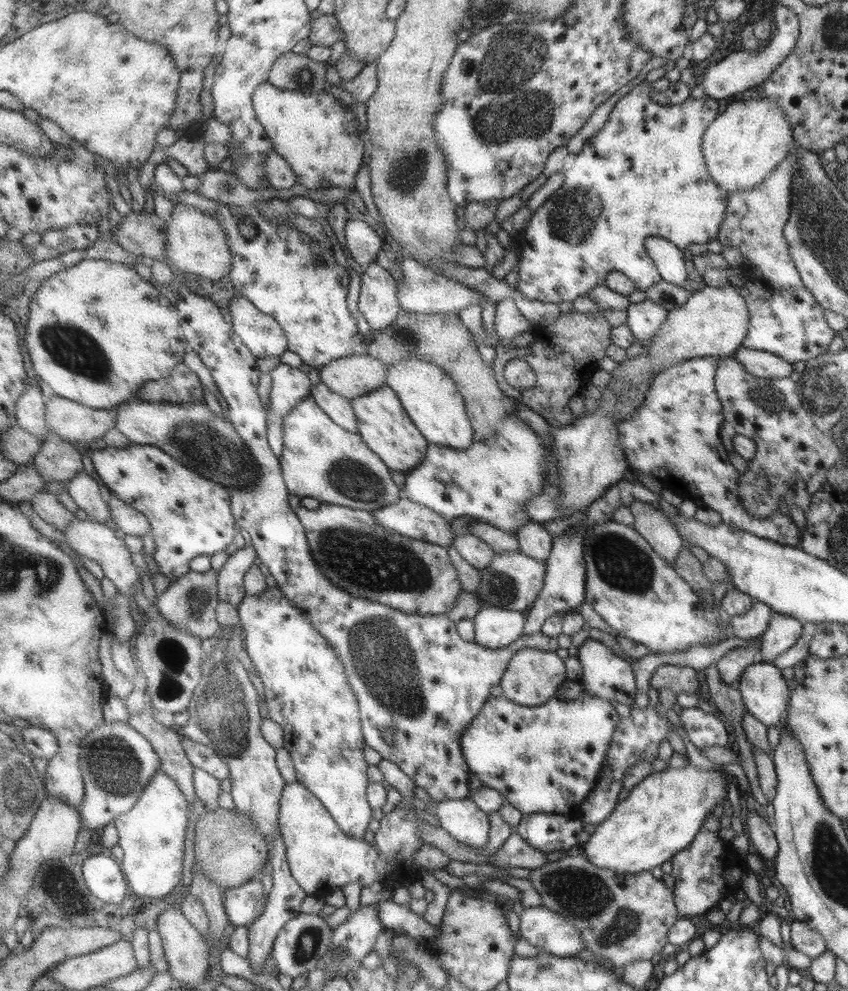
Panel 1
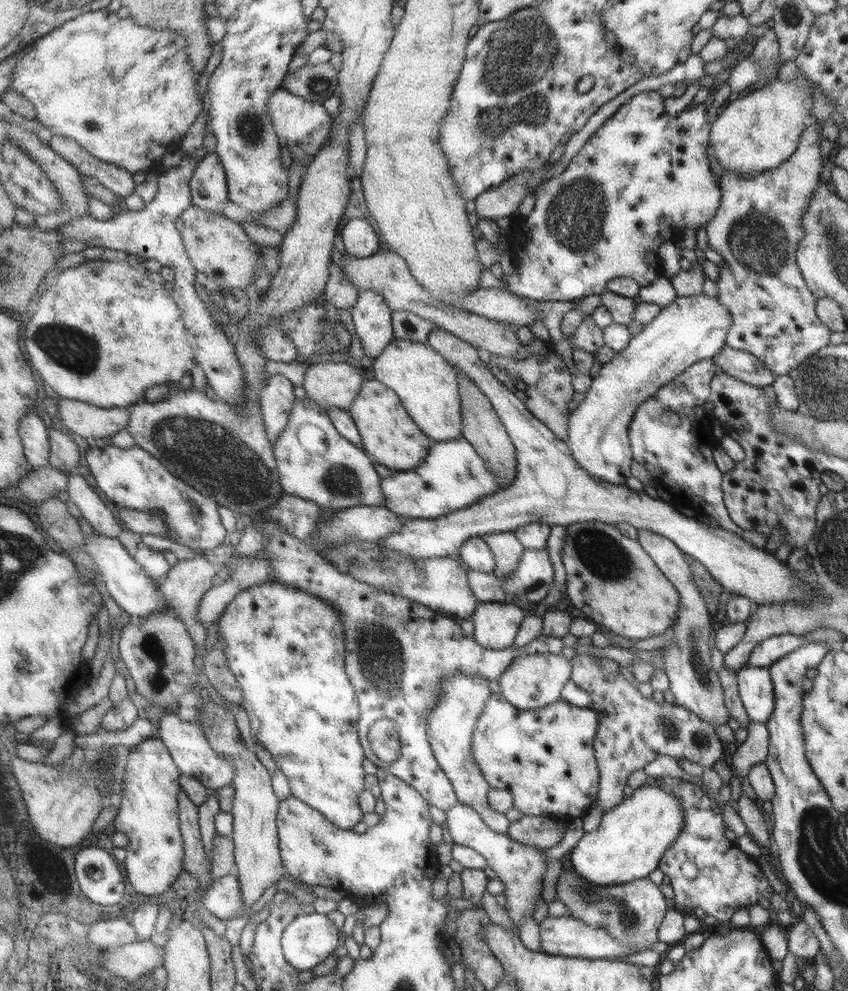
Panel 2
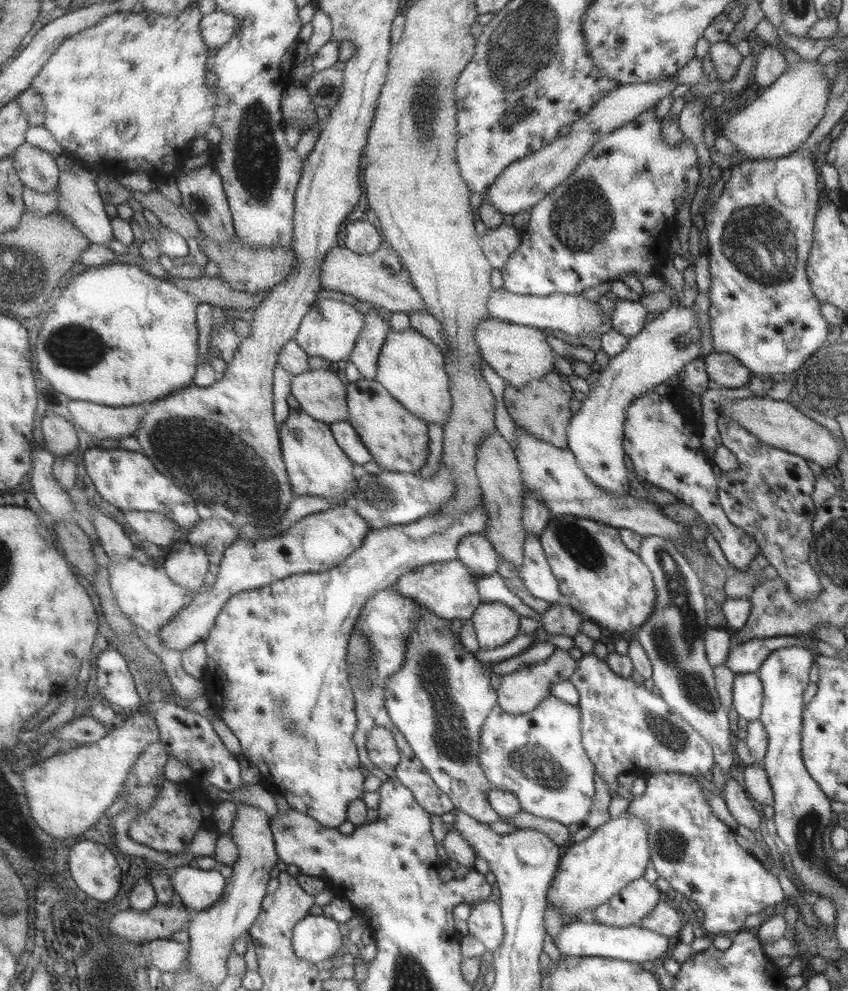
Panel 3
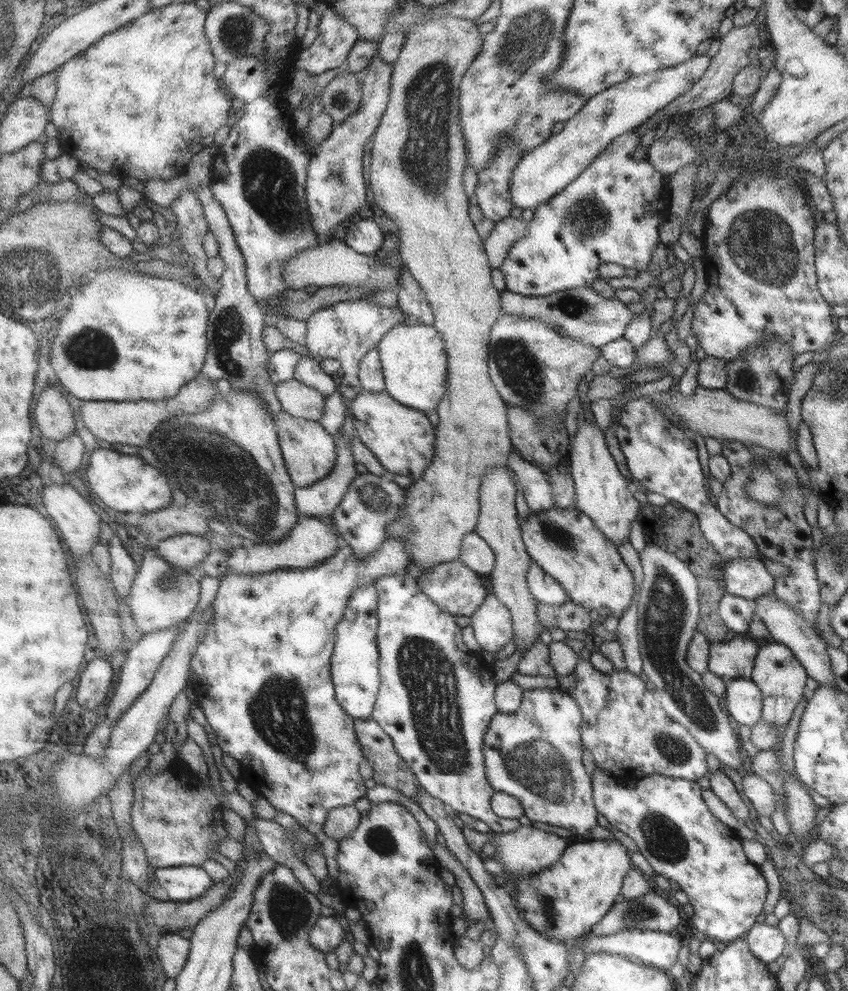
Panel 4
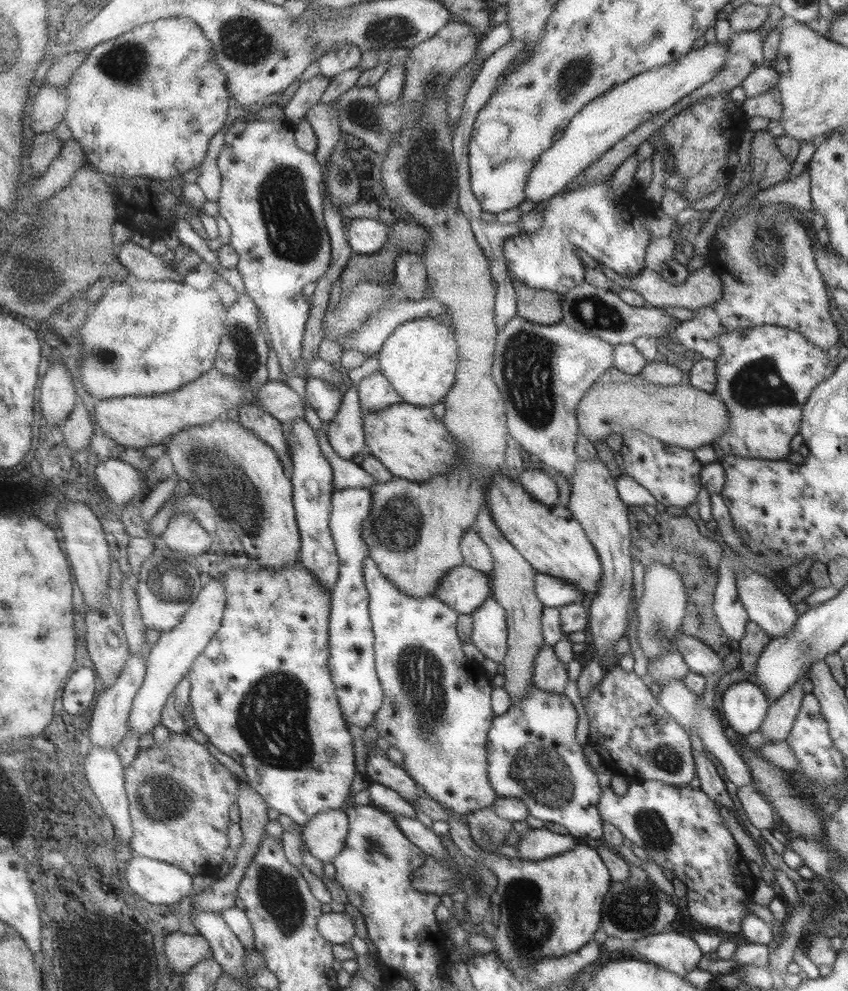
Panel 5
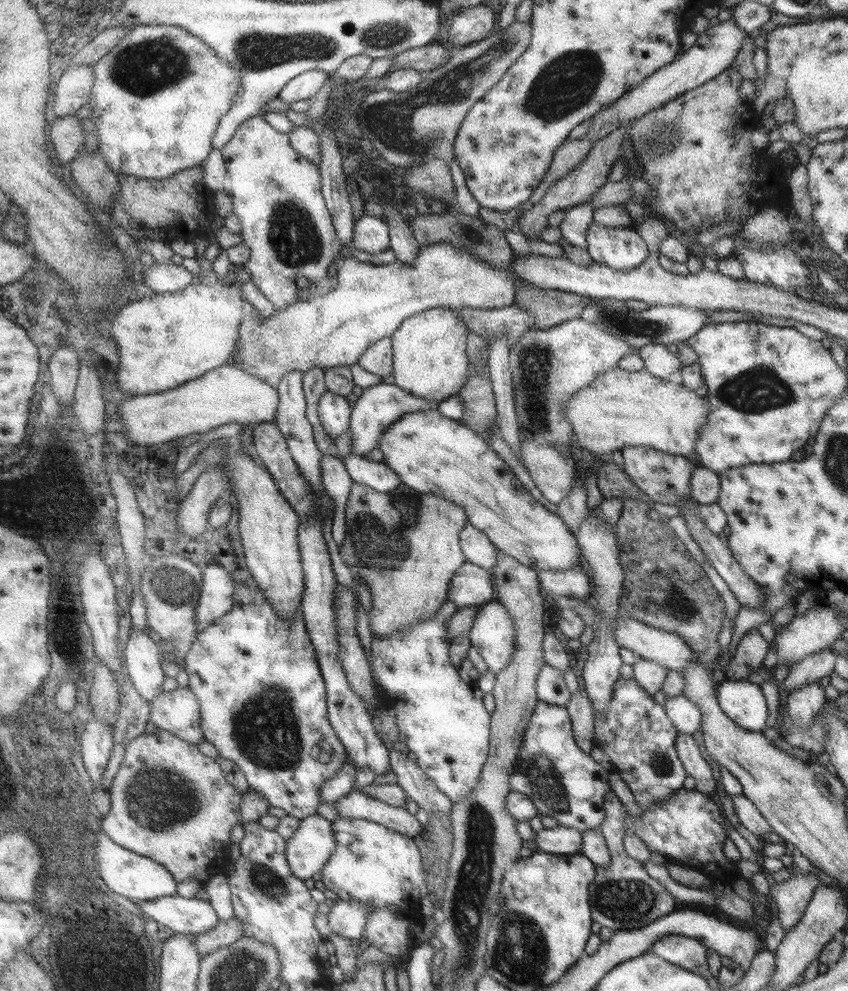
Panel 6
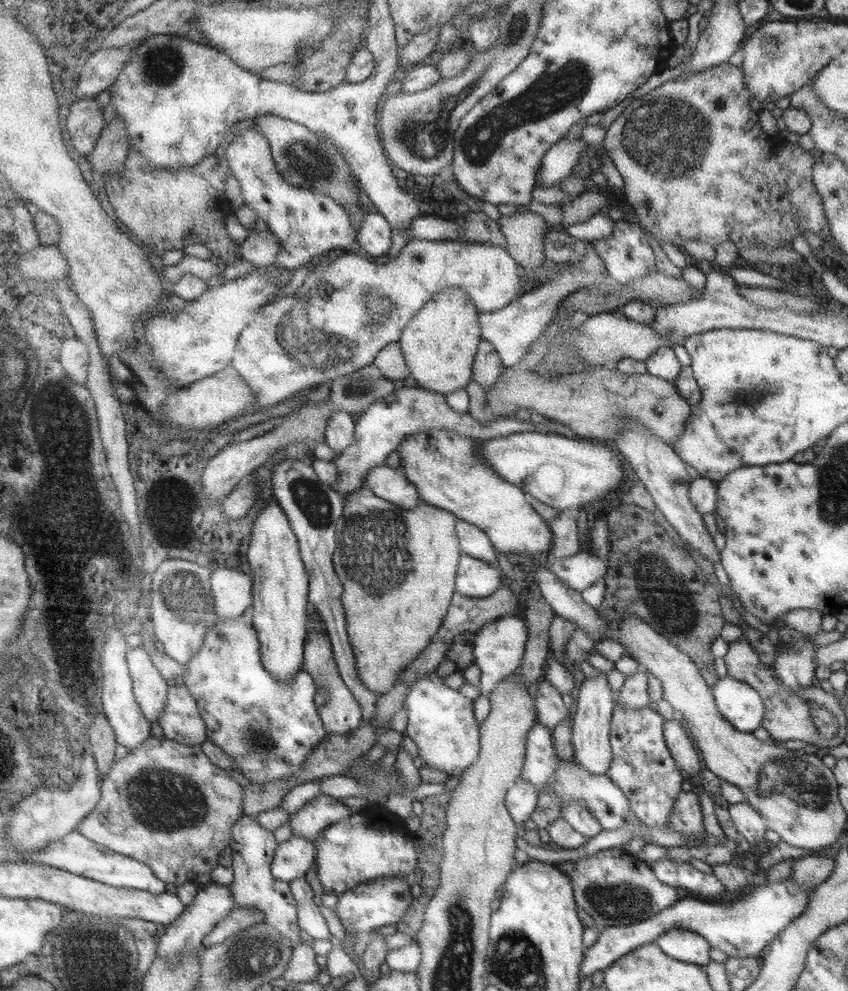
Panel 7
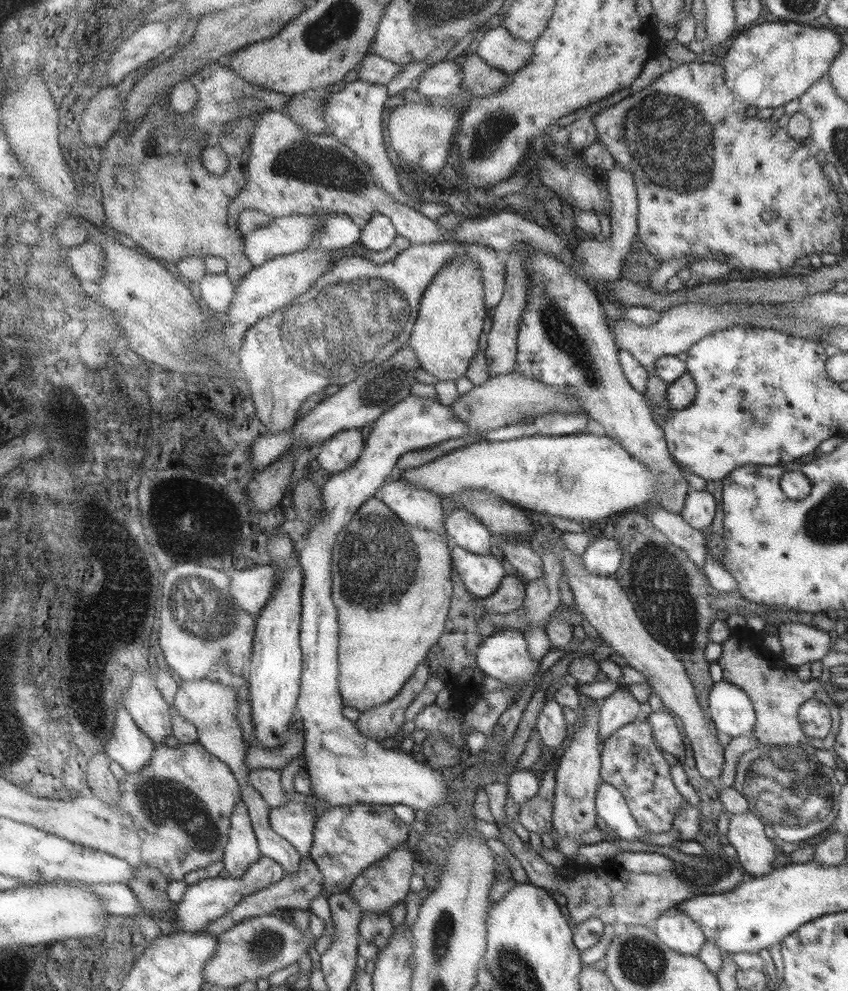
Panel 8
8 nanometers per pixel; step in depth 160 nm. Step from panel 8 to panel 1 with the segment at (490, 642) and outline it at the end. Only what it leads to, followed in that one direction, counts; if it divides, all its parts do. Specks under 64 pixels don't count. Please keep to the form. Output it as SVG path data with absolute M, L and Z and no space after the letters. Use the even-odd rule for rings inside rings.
M481 605L474 622L474 642L485 648L509 646L523 634L525 618L521 612L496 606Z

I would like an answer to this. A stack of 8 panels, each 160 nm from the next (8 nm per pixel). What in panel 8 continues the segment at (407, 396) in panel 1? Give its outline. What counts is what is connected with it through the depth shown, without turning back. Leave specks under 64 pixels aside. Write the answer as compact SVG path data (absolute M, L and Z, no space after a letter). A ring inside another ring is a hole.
M457 251L436 270L424 288L407 346L417 356L420 369L438 381L455 382L464 376L470 360L482 346L479 335L487 316L481 270L469 255Z

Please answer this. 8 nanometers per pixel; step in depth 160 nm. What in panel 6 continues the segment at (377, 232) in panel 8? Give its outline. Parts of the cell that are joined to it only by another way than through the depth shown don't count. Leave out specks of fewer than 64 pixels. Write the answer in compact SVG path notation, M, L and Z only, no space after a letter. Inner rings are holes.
M361 216L354 224L351 246L363 253L382 253L389 246L388 226L384 219Z

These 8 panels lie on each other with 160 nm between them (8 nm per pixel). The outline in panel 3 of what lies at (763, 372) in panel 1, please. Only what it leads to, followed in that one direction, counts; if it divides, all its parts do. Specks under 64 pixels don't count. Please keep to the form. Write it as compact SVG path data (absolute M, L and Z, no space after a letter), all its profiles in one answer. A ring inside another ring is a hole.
M707 349L703 357L705 373L709 377L712 387L737 389L745 386L753 374L728 353L717 353Z

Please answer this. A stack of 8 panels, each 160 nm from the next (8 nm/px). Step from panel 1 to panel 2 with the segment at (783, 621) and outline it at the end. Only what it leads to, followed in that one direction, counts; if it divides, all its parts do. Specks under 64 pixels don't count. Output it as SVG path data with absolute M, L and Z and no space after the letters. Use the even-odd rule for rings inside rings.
M778 634L769 636L758 642L746 658L745 665L757 666L759 668L772 665L778 658L785 656L788 652L799 648L806 640L803 636L794 634Z

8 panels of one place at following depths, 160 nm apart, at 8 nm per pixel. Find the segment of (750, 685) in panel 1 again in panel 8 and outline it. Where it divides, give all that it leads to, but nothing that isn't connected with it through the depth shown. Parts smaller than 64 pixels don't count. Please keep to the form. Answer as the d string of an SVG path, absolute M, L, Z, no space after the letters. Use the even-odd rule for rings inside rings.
M721 680L708 692L708 718L723 738L749 735L754 728L755 713L744 690Z

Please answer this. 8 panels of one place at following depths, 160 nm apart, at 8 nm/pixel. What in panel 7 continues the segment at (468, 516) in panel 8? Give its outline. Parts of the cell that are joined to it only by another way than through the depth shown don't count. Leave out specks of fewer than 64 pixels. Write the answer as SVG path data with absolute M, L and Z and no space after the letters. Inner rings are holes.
M461 519L455 521L454 527L461 553L491 563L497 568L496 550L490 543L488 536L481 529Z

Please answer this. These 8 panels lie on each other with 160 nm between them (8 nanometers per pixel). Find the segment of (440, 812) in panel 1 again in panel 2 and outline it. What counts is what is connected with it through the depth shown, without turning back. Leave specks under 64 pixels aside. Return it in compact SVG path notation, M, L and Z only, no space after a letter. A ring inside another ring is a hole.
M455 803L445 812L445 826L453 843L467 846L485 859L485 865L495 872L495 876L503 883L502 895L505 905L502 906L509 916L513 928L518 928L525 918L535 910L535 903L543 888L543 875L547 870L544 850L515 842L508 835L497 834L490 830L484 821L477 816L473 808L466 804Z

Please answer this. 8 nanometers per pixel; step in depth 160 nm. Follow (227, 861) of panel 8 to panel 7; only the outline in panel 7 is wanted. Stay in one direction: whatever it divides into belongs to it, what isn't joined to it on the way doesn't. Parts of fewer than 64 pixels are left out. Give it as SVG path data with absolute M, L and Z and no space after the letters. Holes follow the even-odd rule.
M242 815L231 828L231 841L228 846L231 849L232 859L230 868L233 870L233 880L228 885L228 889L229 894L231 894L231 900L233 900L233 906L261 911L264 914L263 922L276 928L281 935L287 937L292 948L296 944L299 944L301 939L297 933L297 930L299 931L296 919L297 903L295 903L295 899L293 899L293 895L289 891L289 883L275 880L269 870L271 868L271 862L273 862L275 848L277 848L277 842L275 842L272 832L259 826L255 817Z

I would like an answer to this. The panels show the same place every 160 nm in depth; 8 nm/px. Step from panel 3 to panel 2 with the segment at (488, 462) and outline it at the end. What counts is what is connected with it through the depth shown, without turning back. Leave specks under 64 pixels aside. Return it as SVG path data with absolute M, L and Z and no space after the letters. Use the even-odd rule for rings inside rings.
M457 369L454 371L458 381L461 419L463 420L460 434L475 449L478 457L485 463L485 469L495 475L501 489L505 489L515 479L516 474L516 456L513 443L507 436L504 426L497 419L497 413L493 411L493 407L485 399L483 392L475 388L475 385L467 377L461 375Z

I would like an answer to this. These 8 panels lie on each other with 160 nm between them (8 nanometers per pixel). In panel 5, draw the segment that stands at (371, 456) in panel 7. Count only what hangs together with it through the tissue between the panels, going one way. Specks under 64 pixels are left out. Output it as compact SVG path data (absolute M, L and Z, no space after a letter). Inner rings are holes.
M382 372L375 373L359 381L356 386L361 413L375 413L397 404L402 398L383 377Z

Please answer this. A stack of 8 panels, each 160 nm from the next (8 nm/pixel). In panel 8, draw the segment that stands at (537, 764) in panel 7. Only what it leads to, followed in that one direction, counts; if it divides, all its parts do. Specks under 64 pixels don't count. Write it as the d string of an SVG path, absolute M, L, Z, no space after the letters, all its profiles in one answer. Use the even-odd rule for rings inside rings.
M602 782L597 787L594 798L594 808L596 815L602 819L619 839L627 841L640 841L651 846L671 847L677 840L675 830L667 830L653 835L647 831L641 831L637 823L633 821L633 816L629 815L629 809L625 799L614 786Z

